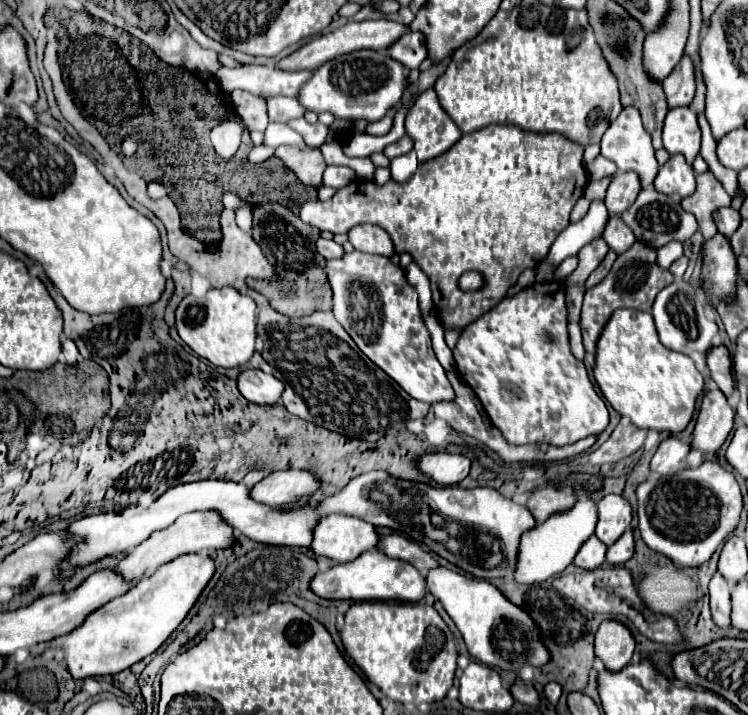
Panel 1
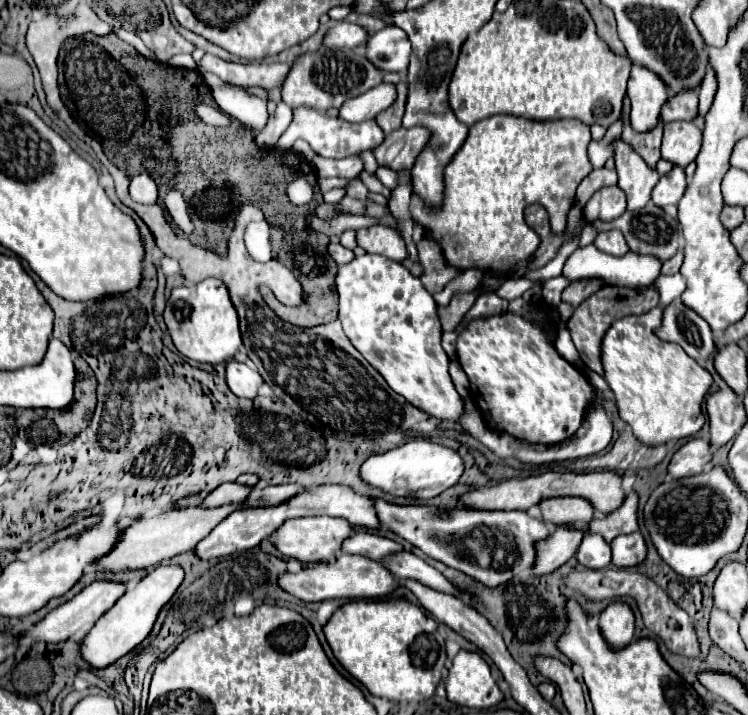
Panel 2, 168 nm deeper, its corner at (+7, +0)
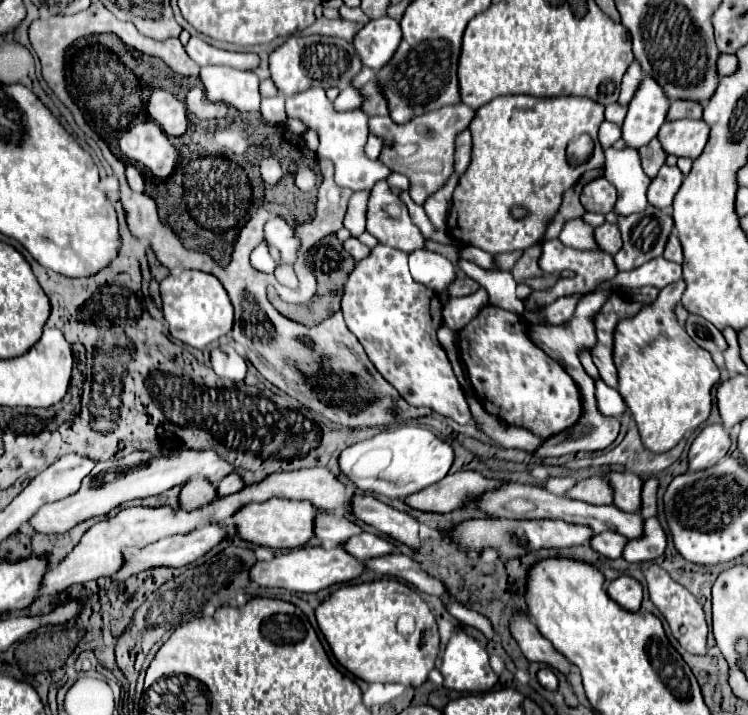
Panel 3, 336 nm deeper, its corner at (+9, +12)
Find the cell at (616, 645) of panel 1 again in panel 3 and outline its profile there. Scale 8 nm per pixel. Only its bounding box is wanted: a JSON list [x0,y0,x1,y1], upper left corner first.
[608,576,642,612]

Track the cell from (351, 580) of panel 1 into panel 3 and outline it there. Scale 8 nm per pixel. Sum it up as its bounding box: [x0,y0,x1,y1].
[250,546,364,592]

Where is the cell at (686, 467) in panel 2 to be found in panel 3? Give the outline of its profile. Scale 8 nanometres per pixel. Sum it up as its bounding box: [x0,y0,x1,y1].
[688,424,732,472]

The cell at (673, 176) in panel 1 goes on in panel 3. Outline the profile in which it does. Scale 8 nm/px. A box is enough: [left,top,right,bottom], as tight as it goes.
[648,164,684,210]

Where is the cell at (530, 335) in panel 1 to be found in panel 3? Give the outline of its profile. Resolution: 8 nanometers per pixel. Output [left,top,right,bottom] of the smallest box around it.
[460,306,582,438]

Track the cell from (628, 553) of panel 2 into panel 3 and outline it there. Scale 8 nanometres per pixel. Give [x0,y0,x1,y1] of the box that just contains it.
[622,518,666,564]

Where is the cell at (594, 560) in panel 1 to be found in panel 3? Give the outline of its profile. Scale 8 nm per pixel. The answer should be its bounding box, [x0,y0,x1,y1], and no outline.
[590,532,628,558]

